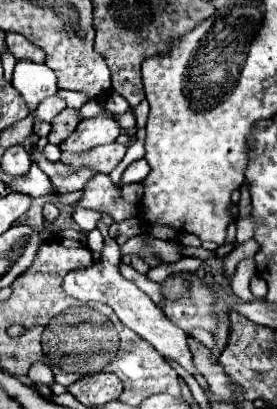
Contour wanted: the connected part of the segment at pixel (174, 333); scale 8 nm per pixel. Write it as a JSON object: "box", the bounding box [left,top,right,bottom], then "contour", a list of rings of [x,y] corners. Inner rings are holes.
{"box":[62,224,200,378],"contour":[[[98,224],[98,230],[102,232],[104,236],[104,248],[100,252],[100,260],[96,264],[90,264],[86,268],[78,268],[78,270],[72,270],[70,274],[66,274],[64,282],[62,282],[62,288],[68,296],[76,298],[76,300],[82,300],[82,302],[104,302],[108,304],[116,316],[120,318],[120,322],[128,328],[132,328],[138,336],[142,336],[144,340],[148,340],[156,350],[158,354],[162,354],[164,358],[172,358],[176,360],[178,364],[182,364],[188,372],[194,374],[194,378],[200,378],[200,374],[194,370],[192,366],[192,354],[188,350],[188,344],[186,344],[186,334],[182,328],[178,328],[176,324],[172,324],[158,308],[156,304],[136,286],[132,284],[130,280],[126,280],[122,274],[120,274],[120,248],[116,244],[116,240],[108,234],[108,228],[104,224]]]}

